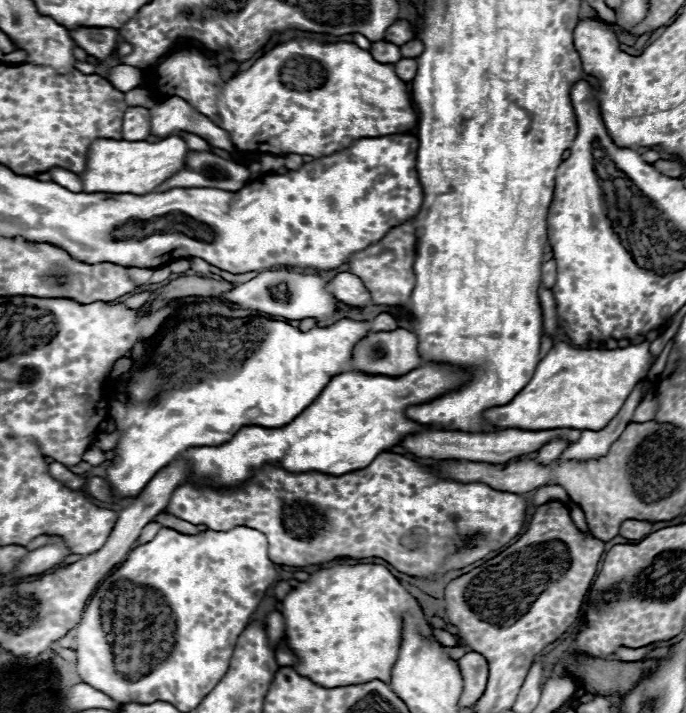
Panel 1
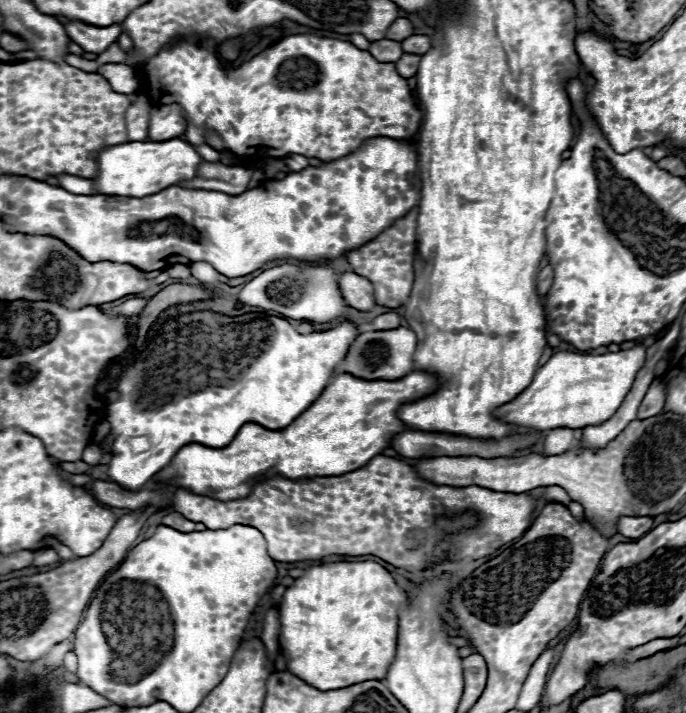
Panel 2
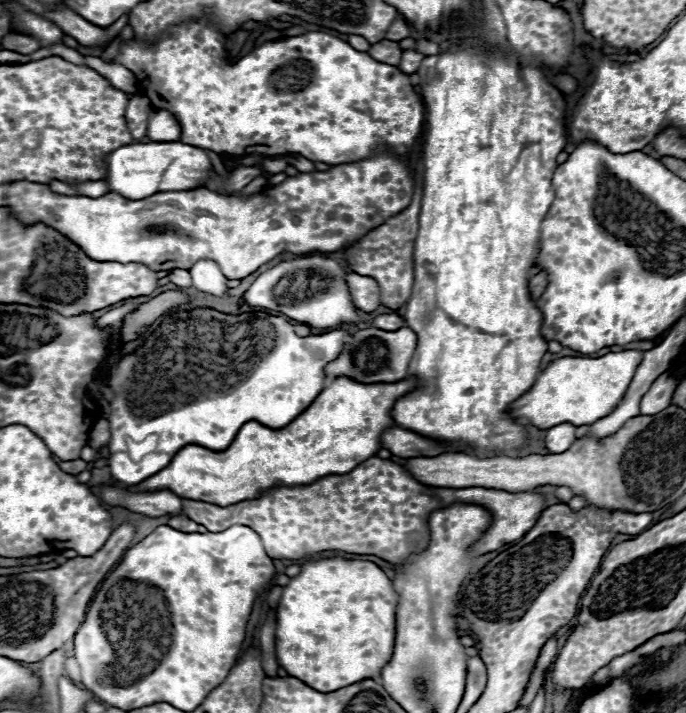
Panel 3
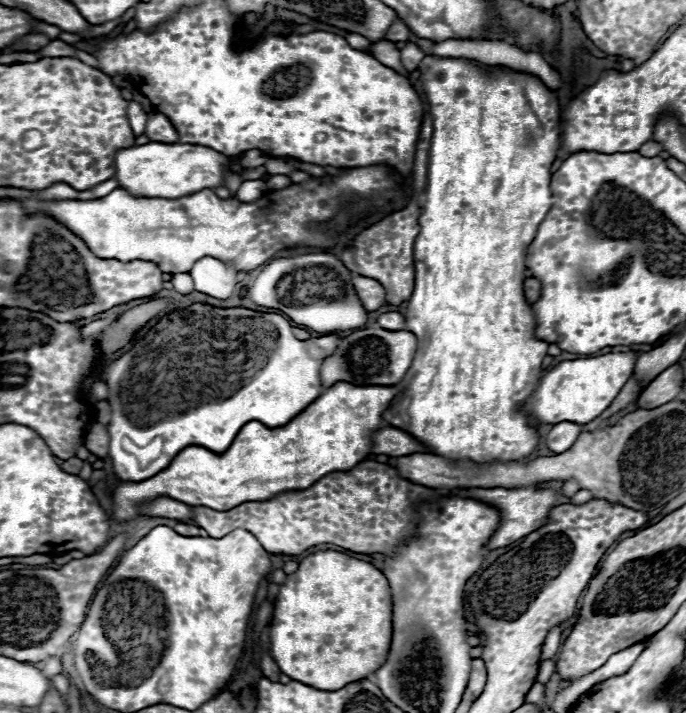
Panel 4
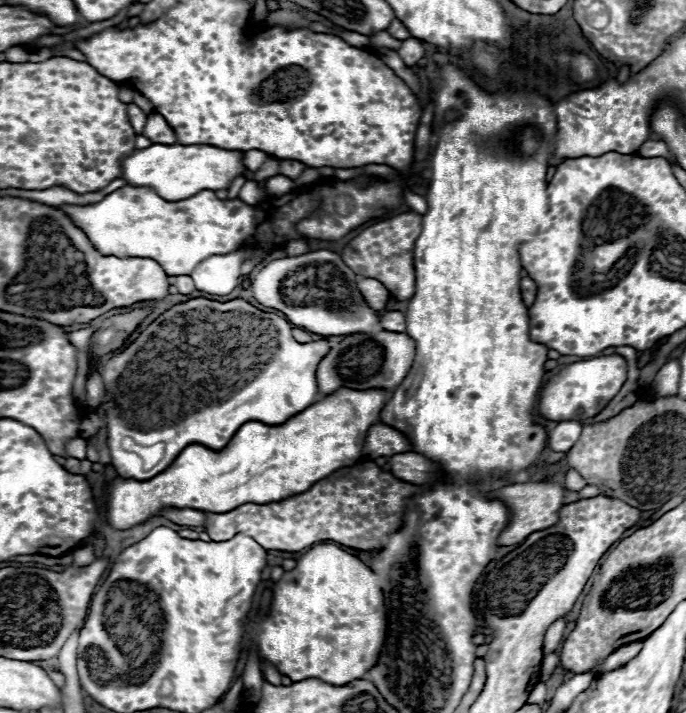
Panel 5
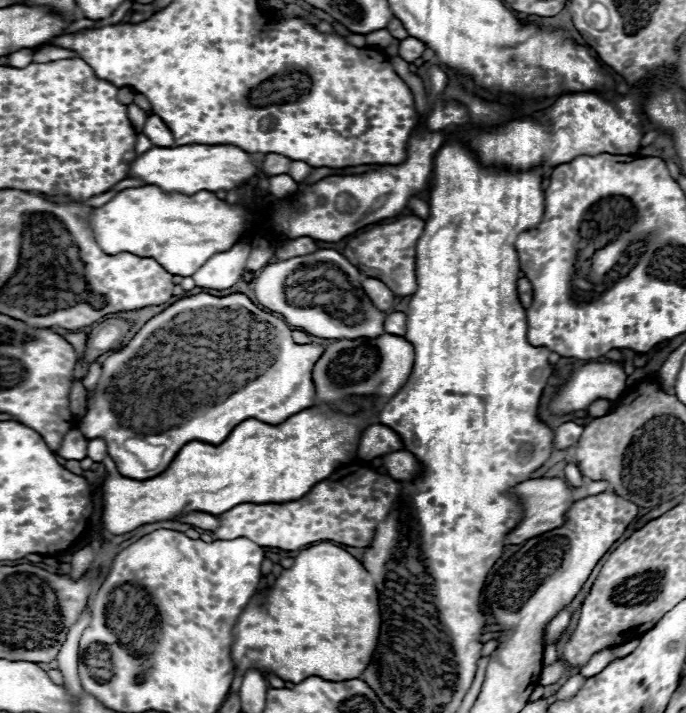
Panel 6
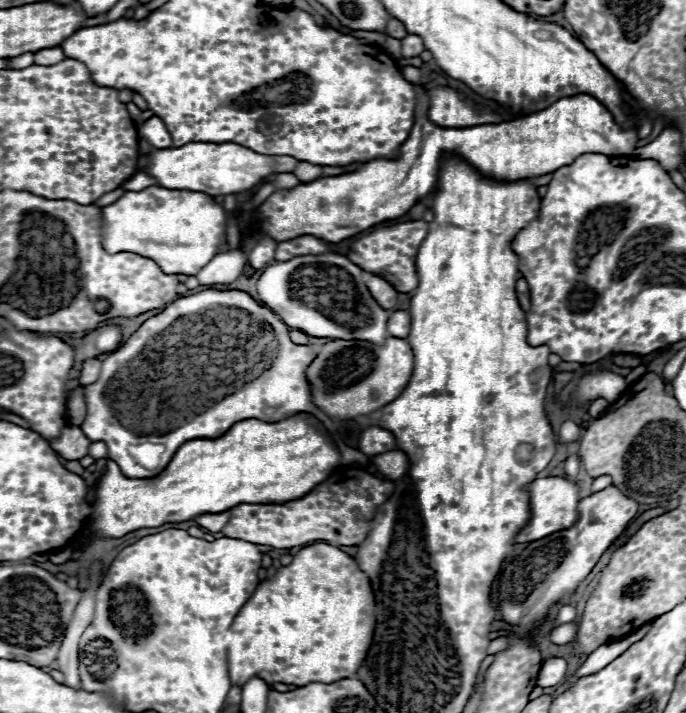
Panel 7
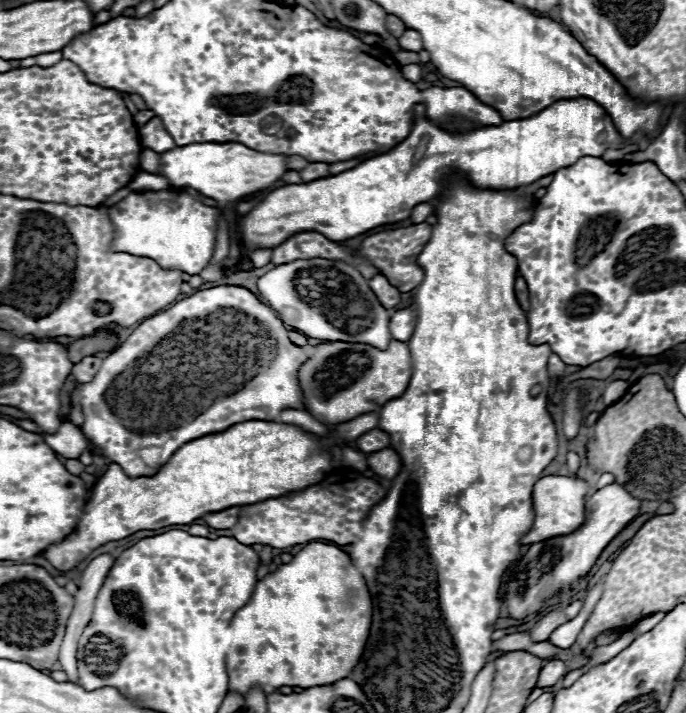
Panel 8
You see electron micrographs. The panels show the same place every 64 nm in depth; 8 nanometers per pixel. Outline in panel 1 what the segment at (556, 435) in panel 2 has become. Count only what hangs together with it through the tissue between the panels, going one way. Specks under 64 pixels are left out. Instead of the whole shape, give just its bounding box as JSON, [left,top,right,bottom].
[536,440,568,464]

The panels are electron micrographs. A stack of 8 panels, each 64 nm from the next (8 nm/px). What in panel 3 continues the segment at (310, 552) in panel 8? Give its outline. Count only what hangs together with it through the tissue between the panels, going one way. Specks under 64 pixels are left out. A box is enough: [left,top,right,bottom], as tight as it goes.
[276,558,398,692]

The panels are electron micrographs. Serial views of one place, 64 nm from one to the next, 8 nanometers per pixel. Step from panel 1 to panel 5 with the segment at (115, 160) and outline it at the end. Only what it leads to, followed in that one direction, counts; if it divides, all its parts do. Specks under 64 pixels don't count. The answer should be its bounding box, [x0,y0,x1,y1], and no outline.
[122,144,246,200]

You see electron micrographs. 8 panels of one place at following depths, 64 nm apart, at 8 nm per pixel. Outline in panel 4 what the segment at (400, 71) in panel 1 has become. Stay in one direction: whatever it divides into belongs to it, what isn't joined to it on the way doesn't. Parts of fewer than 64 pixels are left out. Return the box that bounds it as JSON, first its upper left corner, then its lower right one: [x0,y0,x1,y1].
[400,42,426,72]

